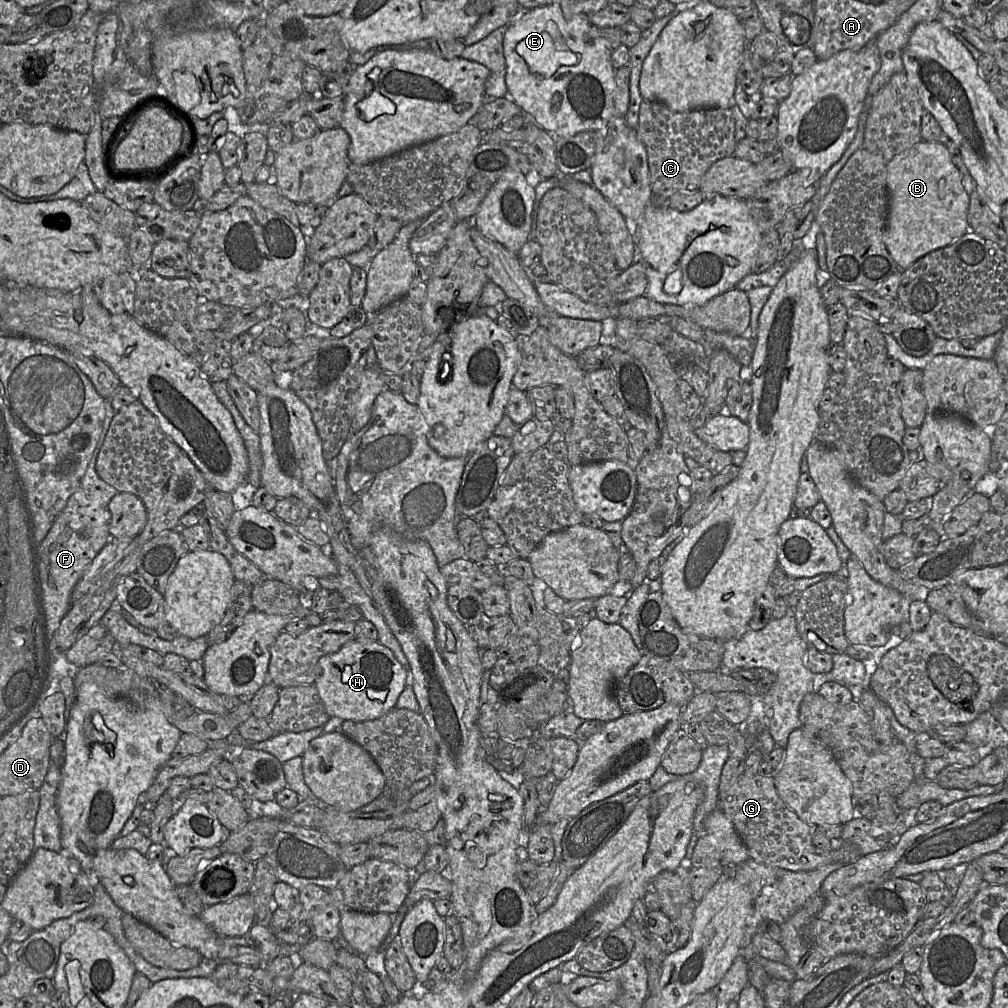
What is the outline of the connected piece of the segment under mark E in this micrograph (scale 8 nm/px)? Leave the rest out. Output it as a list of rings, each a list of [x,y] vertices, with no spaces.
[[[548,4],[522,11],[510,22],[505,33],[503,51],[508,96],[552,137],[570,137],[585,131],[606,131],[610,120],[615,115],[616,70],[611,60],[613,51],[605,40],[590,36],[591,27],[587,14],[574,14],[567,20],[558,5]]]

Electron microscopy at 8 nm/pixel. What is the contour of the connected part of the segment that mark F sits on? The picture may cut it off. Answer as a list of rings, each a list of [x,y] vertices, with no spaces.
[[[106,399],[103,428],[86,473],[77,490],[69,498],[66,507],[54,521],[45,539],[40,542],[42,581],[40,605],[45,614],[49,641],[53,639],[62,619],[71,607],[71,597],[75,586],[110,540],[111,513],[109,503],[119,491],[100,478],[96,471],[96,463],[116,412],[110,401]]]

